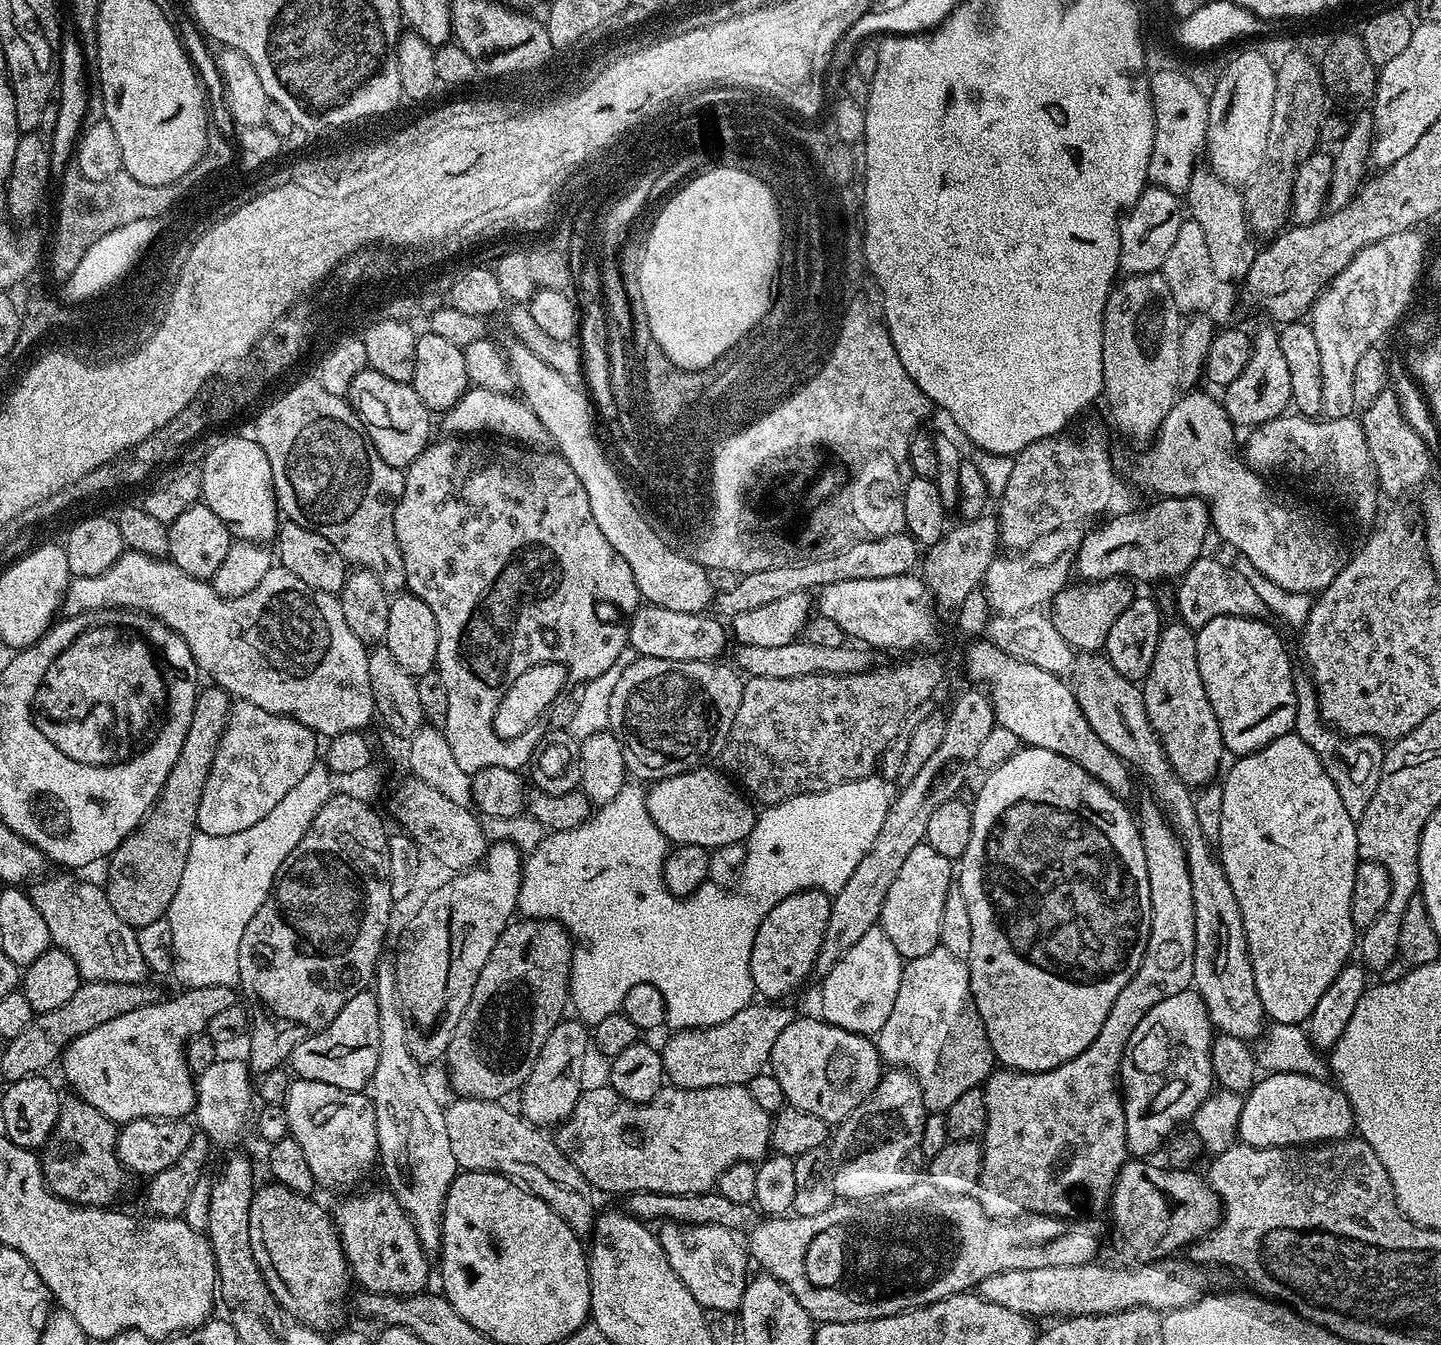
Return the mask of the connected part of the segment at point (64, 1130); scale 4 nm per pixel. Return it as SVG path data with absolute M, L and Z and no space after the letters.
M65 1099L61 1103L58 1122L50 1134L48 1143L39 1153L40 1169L44 1172L44 1181L48 1183L48 1189L56 1196L60 1196L64 1200L71 1200L74 1204L94 1208L115 1205L112 1203L119 1198L124 1183L130 1179L129 1173L116 1156L117 1125L113 1124L110 1118L106 1118L98 1110L94 1110L94 1106L90 1106L85 1100L72 1099Z

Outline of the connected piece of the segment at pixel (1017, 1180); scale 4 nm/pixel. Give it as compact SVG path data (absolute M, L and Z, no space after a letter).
M1147 799L1140 804L1138 827L1142 838L1142 850L1146 854L1146 874L1150 878L1150 934L1148 935L1148 945L1144 951L1144 957L1134 974L1134 978L1130 978L1130 982L1126 982L1126 986L1122 986L1122 991L1118 994L1118 998L1114 998L1114 1006L1110 1006L1110 1014L1106 1014L1106 1022L1102 1022L1102 1030L1098 1030L1098 1038L1094 1038L1094 1042L1090 1042L1090 1046L1086 1046L1086 1050L1082 1050L1082 1054L1062 1062L1062 1066L1051 1068L1045 1072L996 1070L982 1085L986 1118L985 1128L982 1133L983 1163L978 1183L978 1199L982 1210L990 1217L1019 1218L1025 1214L1035 1214L1037 1216L1065 1218L1064 1216L1070 1215L1083 1202L1084 1196L1089 1196L1092 1200L1107 1201L1112 1195L1112 1188L1115 1186L1116 1176L1119 1174L1121 1166L1129 1159L1130 1153L1126 1142L1126 1122L1124 1121L1124 1101L1121 1089L1118 1087L1120 1059L1124 1057L1124 1051L1130 1042L1130 1034L1138 1026L1138 1022L1142 1022L1144 1015L1154 1006L1158 1006L1158 1002L1162 1002L1179 992L1189 991L1193 987L1192 975L1194 974L1194 894L1190 890L1190 870L1186 862L1186 854L1184 853L1182 842L1177 836L1175 828L1172 827L1163 807L1155 799Z

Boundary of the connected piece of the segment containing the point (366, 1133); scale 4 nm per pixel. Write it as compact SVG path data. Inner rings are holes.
M293 1079L288 1085L288 1097L284 1099L284 1109L288 1119L288 1131L302 1146L310 1174L314 1174L317 1185L324 1188L348 1188L355 1180L364 1176L364 1171L378 1160L378 1130L376 1115L371 1099L364 1092L342 1090L338 1086L326 1086L326 1082Z

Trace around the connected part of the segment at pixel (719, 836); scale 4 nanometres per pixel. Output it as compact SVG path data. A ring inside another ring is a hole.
M712 766L676 770L668 774L672 776L647 789L650 818L654 818L658 830L662 830L673 845L697 844L711 850L751 837L758 819L757 809L752 809L745 793L723 771L720 772L715 772Z

